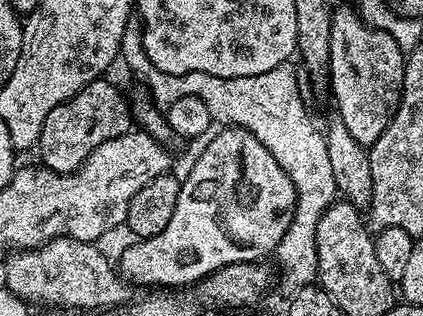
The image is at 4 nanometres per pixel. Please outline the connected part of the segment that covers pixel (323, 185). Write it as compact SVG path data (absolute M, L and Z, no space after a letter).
M129 26L120 43L122 60L140 80L148 83L152 91L151 99L157 105L167 106L178 102L178 98L193 96L206 102L206 110L210 110L213 121L220 126L245 128L274 154L274 162L286 170L290 182L294 182L296 191L296 209L288 224L282 242L276 247L274 260L280 263L278 268L278 288L284 294L302 290L306 286L316 284L318 277L318 250L316 235L318 222L322 214L337 199L338 193L334 182L334 173L330 166L330 154L326 154L324 132L312 125L312 116L304 105L304 96L300 93L300 80L292 69L291 63L274 66L274 70L266 70L266 74L254 74L246 78L218 78L214 74L191 72L175 76L158 70L146 58L144 47L140 41L141 29Z

